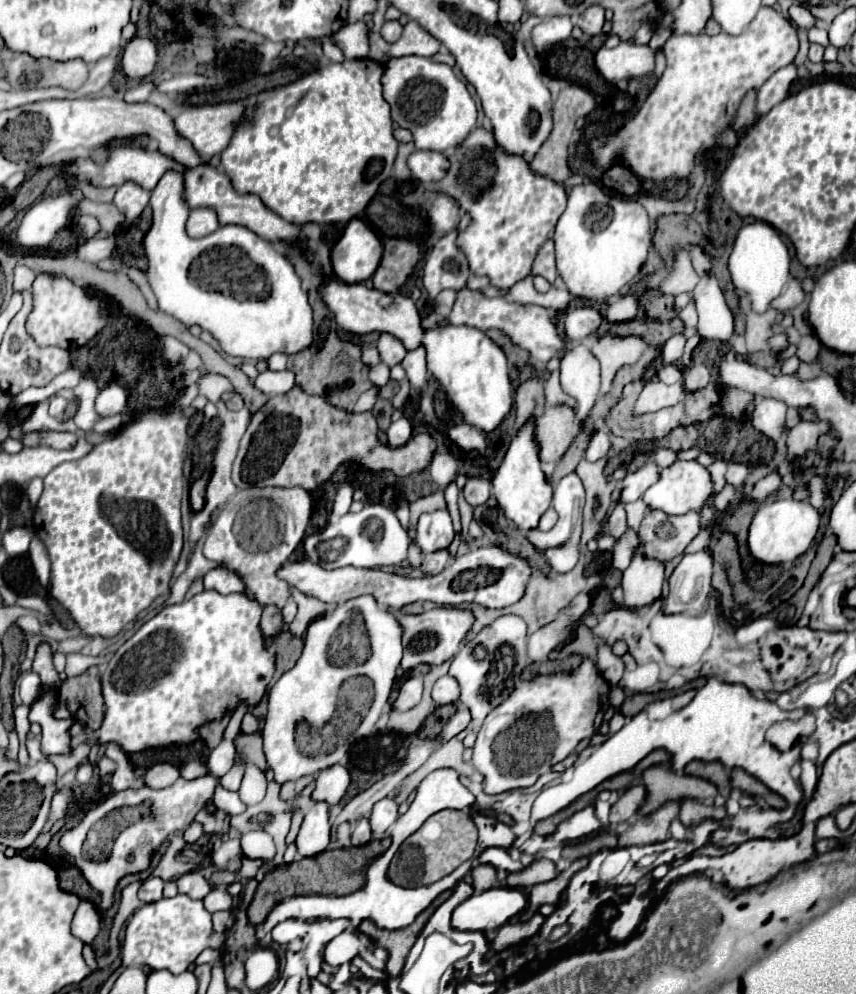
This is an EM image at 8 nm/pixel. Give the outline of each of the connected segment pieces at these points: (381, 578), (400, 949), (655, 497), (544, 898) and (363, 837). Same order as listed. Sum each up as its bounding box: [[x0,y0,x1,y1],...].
[[279,546,533,608],[359,890,453,976],[643,460,713,516],[519,858,589,922],[351,818,371,846]]

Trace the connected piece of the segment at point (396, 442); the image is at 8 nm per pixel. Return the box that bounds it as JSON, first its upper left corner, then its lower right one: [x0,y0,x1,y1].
[387,418,413,448]

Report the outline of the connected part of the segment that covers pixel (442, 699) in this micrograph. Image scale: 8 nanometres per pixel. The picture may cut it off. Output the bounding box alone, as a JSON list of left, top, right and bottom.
[433,676,459,706]

